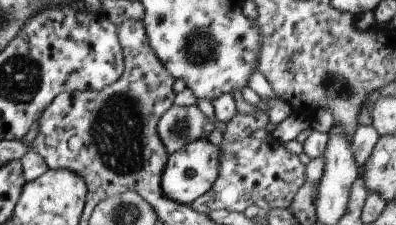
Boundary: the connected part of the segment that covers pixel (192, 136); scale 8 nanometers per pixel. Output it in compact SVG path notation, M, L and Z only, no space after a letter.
M172 105L158 121L158 134L168 155L184 148L188 142L206 137L204 125L207 118L198 106Z

